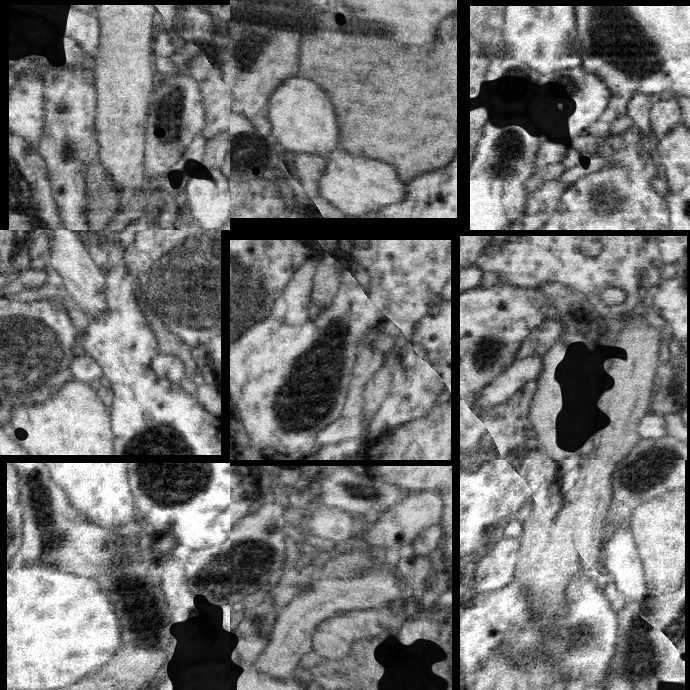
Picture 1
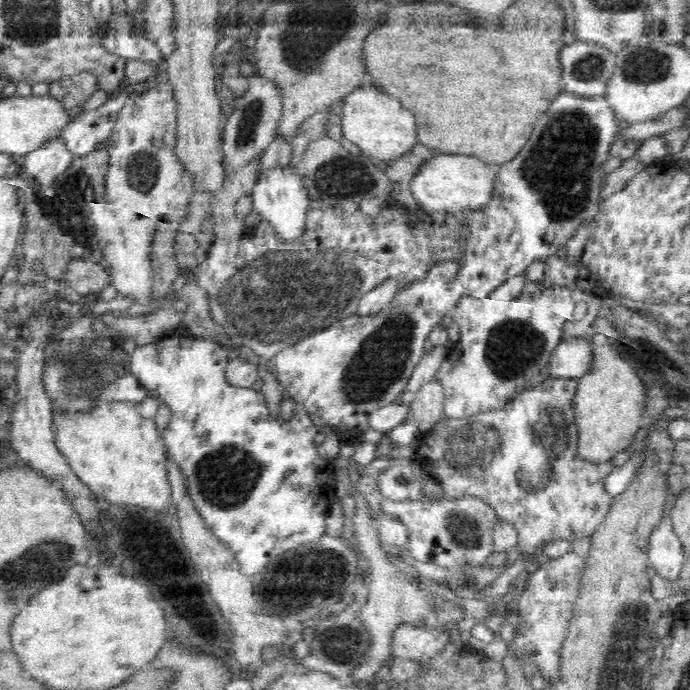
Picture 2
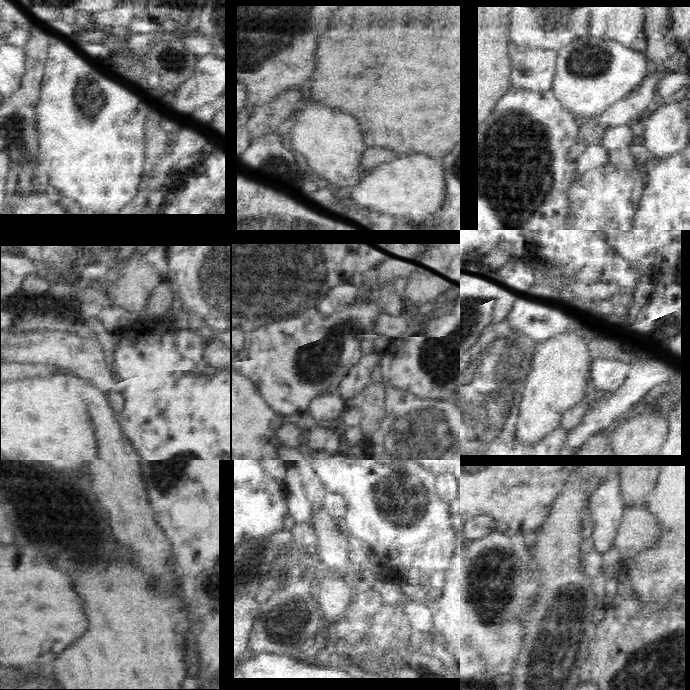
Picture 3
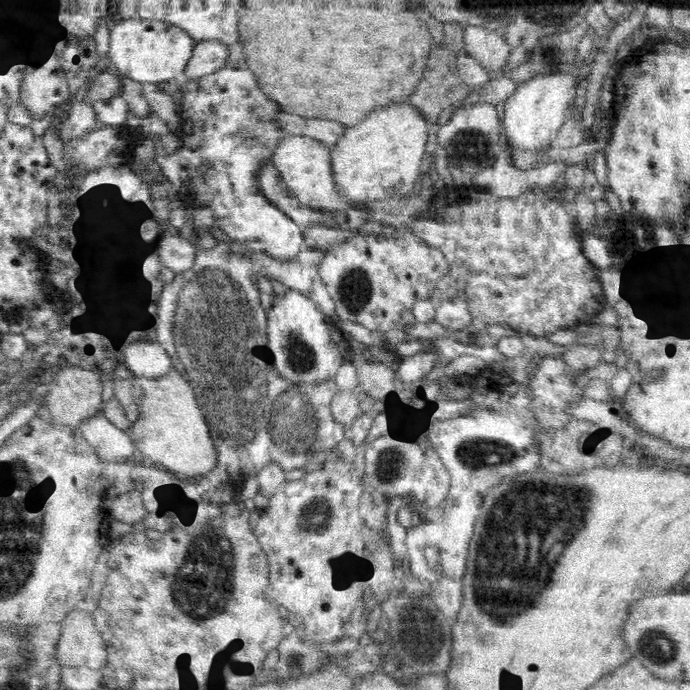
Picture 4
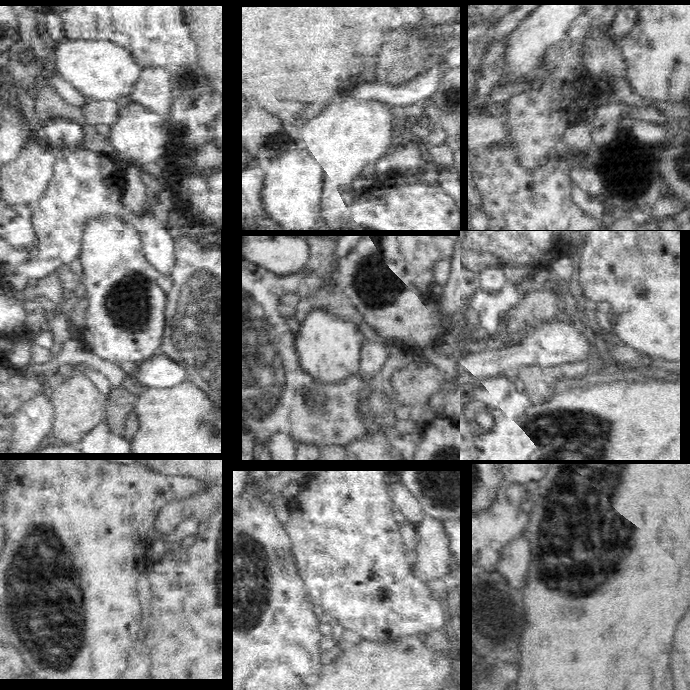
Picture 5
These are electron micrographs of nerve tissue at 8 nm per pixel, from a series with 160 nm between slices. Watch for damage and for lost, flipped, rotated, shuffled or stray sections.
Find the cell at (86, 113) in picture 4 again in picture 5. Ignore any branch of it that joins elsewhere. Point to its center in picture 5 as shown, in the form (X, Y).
(24, 182)

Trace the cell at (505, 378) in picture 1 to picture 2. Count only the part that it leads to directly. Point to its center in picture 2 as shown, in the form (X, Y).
(575, 356)

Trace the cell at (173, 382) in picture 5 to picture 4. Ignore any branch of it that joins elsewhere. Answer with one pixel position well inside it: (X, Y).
(147, 359)

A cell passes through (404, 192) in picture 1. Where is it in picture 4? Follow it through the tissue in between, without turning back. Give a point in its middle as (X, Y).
(302, 164)

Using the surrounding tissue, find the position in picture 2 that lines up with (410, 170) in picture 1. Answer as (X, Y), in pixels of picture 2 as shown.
(479, 170)

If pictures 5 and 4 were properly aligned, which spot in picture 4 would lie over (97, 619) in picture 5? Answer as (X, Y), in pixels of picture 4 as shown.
(47, 568)

